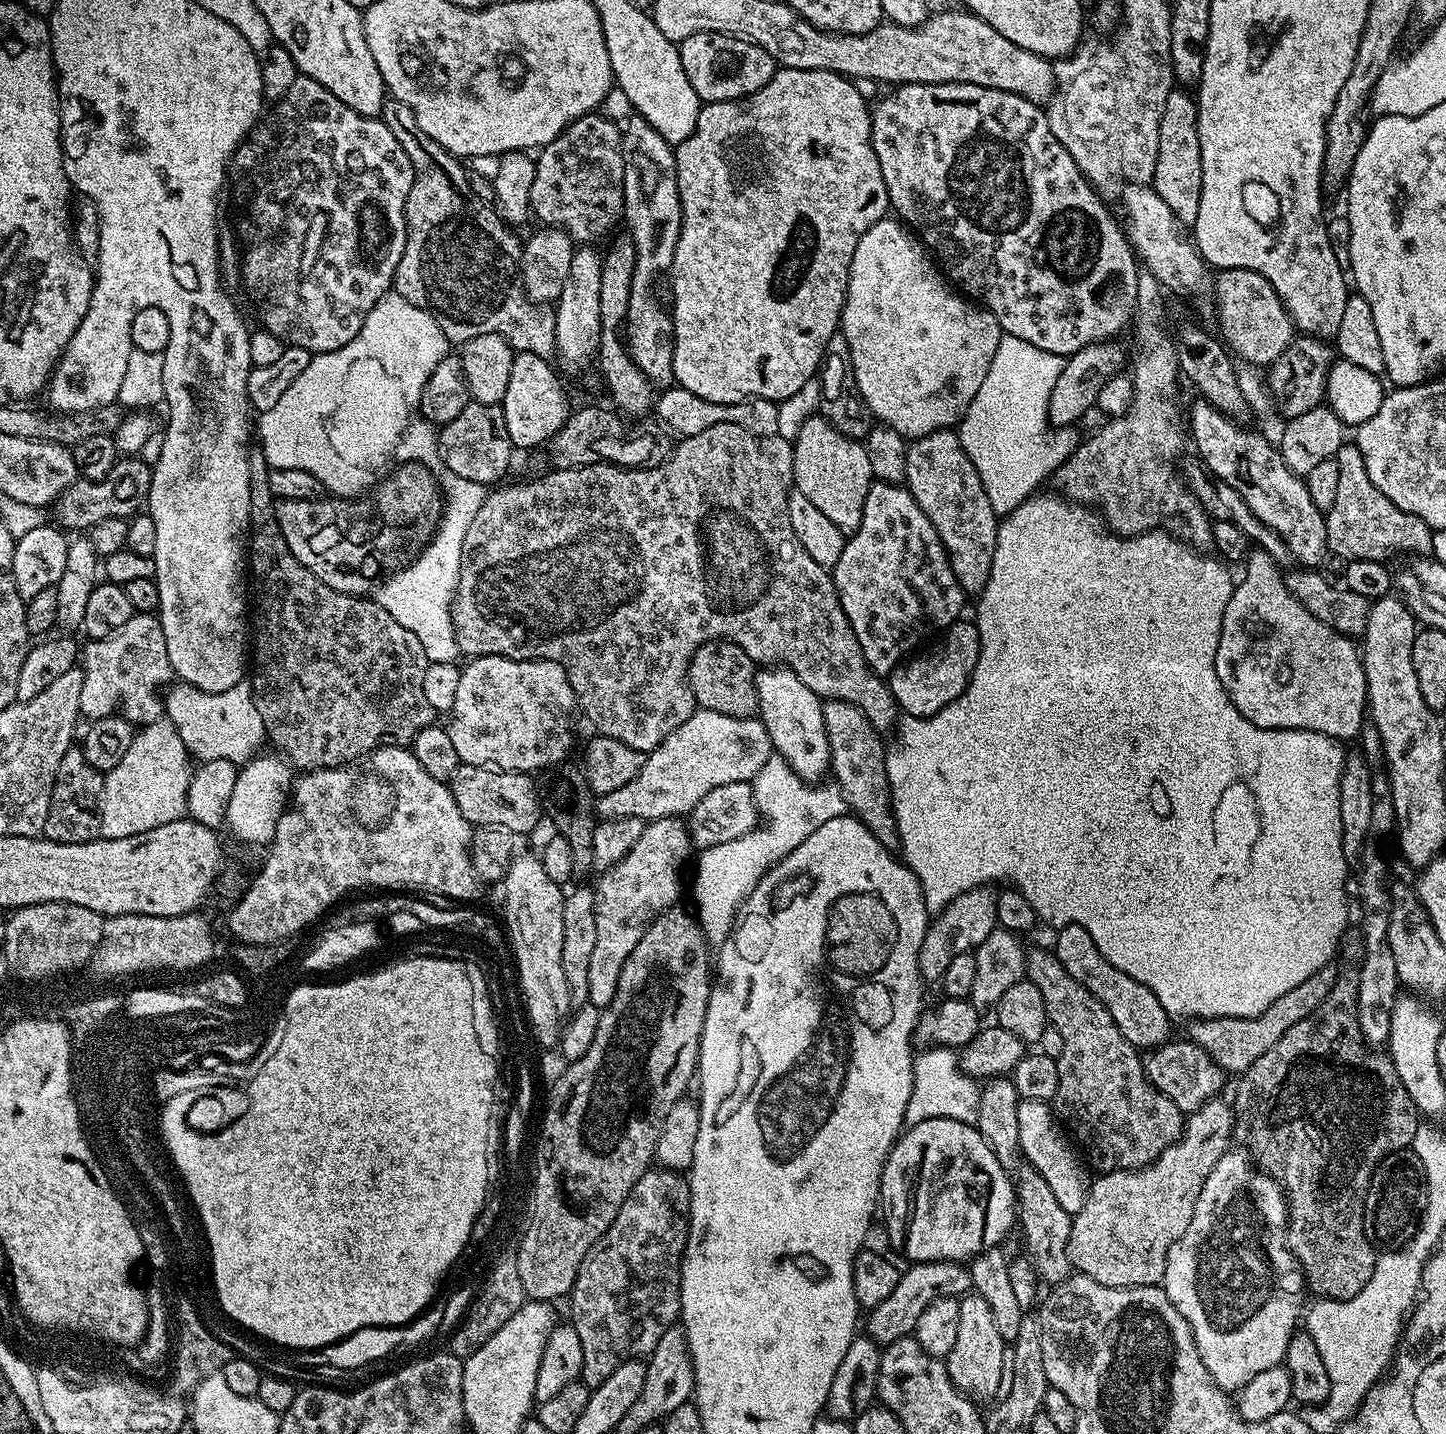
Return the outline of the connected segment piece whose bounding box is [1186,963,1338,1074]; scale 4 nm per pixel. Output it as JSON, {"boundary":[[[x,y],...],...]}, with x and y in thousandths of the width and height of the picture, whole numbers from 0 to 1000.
{"boundary":[[[923,672],[914,674],[914,676],[911,676],[911,679],[906,679],[906,682],[903,682],[903,685],[900,685],[899,689],[887,693],[887,696],[884,696],[869,709],[843,709],[839,711],[825,711],[822,713],[824,715],[820,720],[821,725],[833,732],[847,748],[860,749],[862,745],[867,743],[867,741],[870,741],[870,738],[873,738],[873,735],[876,735],[876,732],[878,732],[878,729],[881,729],[881,727],[884,727],[884,724],[887,724],[887,721],[889,721],[889,718],[892,718],[892,715],[900,713],[900,710],[909,707],[909,704],[914,702],[917,693],[920,693],[923,688],[925,677]]]}

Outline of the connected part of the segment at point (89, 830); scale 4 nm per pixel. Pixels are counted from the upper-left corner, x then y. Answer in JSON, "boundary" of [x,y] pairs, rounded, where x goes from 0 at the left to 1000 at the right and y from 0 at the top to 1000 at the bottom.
{"boundary":[[[50,520],[46,523],[46,526],[43,526],[43,531],[40,531],[40,540],[37,543],[35,565],[32,568],[30,582],[33,585],[37,587],[62,587],[70,585],[72,542],[73,539],[59,530],[57,521]]]}

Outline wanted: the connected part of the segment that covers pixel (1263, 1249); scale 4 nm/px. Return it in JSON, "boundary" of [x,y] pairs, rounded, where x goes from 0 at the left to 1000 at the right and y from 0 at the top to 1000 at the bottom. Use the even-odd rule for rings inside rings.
{"boundary":[[[850,802],[845,808],[842,808],[842,813],[837,816],[837,821],[831,827],[831,833],[828,833],[828,838],[826,841],[826,847],[823,849],[823,855],[814,865],[811,866],[808,872],[808,879],[806,880],[806,888],[804,893],[805,902],[812,908],[812,914],[820,919],[820,922],[824,926],[826,936],[828,939],[828,944],[831,944],[831,950],[834,953],[839,964],[847,969],[856,969],[864,964],[864,961],[873,958],[873,955],[878,955],[878,953],[888,951],[888,945],[891,941],[892,933],[898,928],[898,922],[900,921],[900,913],[902,911],[902,904],[903,904],[903,896],[902,894],[902,887],[899,884],[899,881],[896,879],[896,876],[891,870],[891,838],[889,832],[883,824],[876,817],[872,816],[867,811],[865,805],[862,803]]]}

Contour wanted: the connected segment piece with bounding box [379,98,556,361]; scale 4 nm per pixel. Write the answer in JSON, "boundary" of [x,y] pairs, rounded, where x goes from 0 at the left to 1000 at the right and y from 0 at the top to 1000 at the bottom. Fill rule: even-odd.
{"boundary":[[[266,69],[262,83],[268,89],[268,94],[284,110],[286,119],[286,127],[281,138],[279,151],[281,152],[281,174],[274,186],[272,203],[281,211],[295,216],[306,230],[308,238],[320,241],[331,233],[344,233],[349,234],[351,240],[357,245],[372,247],[376,251],[381,252],[385,248],[385,219],[381,214],[374,213],[365,209],[362,203],[352,205],[349,209],[340,212],[340,204],[337,200],[340,195],[351,195],[358,187],[361,179],[361,170],[354,165],[355,160],[346,152],[342,144],[331,142],[326,139],[326,131],[324,129],[324,121],[317,111],[311,108],[295,91],[289,89],[289,82],[284,74],[277,70]]]}

